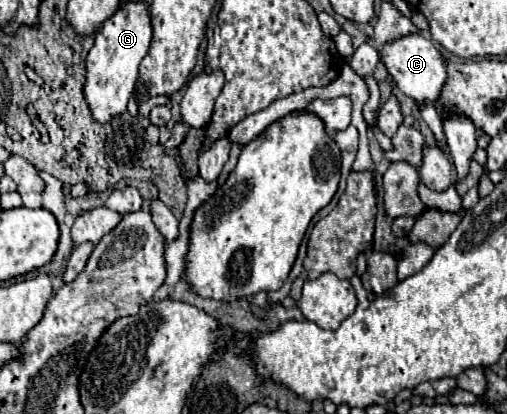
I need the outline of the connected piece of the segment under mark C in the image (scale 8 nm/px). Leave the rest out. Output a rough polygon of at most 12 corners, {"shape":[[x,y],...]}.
{"shape":[[420,34],[378,44],[406,96],[436,100],[446,82],[440,52]]}

